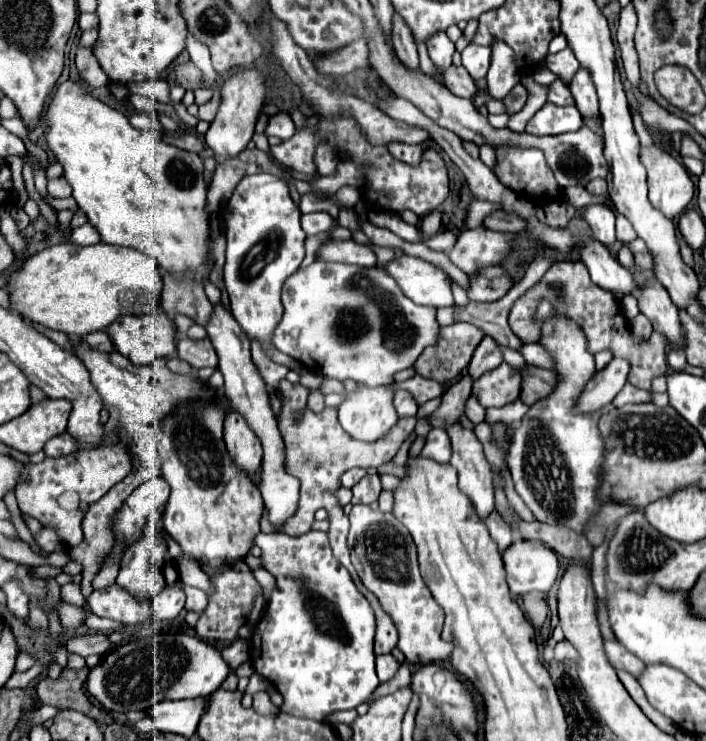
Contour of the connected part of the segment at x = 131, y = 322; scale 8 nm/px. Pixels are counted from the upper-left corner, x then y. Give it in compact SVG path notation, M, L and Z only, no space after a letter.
M155 310L145 316L121 316L107 328L111 340L115 342L115 352L129 358L135 366L151 364L155 358L169 356L175 350L175 326L163 310Z

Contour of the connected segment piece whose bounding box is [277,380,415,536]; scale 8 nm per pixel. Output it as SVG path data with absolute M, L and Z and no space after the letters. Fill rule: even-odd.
M283 380L279 384L279 388L285 396L281 416L277 418L279 420L279 430L281 430L283 440L285 440L285 454L287 454L285 466L287 466L289 474L293 474L301 480L301 500L299 500L297 516L293 516L289 520L289 524L285 524L283 530L285 530L285 534L299 536L303 532L309 532L309 528L313 524L315 510L327 508L329 502L337 502L335 492L341 486L339 478L341 478L343 472L347 472L349 468L354 467L378 468L381 464L389 462L397 454L403 440L415 428L415 416L399 418L397 424L391 428L391 434L387 434L387 438L383 438L379 442L359 442L355 438L351 438L339 426L337 408L325 408L319 414L315 414L313 410L307 408L309 388L301 386L301 384L291 384L287 380ZM297 414L299 414L299 418L295 418Z

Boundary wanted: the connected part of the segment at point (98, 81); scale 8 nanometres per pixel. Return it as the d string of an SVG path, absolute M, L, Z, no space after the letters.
M77 46L77 54L75 54L75 64L77 64L77 70L79 70L79 76L85 84L93 86L93 88L99 88L99 86L107 86L109 78L107 74L103 72L103 68L99 66L95 54L91 52L91 48L85 48L85 46Z

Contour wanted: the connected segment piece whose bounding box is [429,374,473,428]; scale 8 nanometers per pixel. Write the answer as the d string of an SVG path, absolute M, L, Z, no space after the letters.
M465 374L461 380L451 384L447 392L443 394L443 402L435 414L431 414L431 426L433 428L443 428L445 424L459 422L459 416L465 412L465 400L471 394L473 378Z

